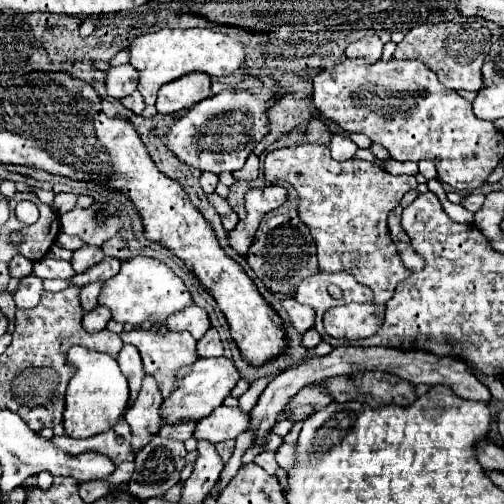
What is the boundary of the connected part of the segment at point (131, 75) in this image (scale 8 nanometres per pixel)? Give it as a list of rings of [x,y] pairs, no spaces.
[[[130,64],[124,66],[116,66],[116,68],[108,68],[106,72],[106,92],[112,98],[124,98],[128,94],[132,94],[138,86],[138,74],[136,68],[132,68]]]

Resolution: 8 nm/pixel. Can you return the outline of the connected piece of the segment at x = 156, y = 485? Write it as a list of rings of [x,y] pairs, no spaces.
[[[152,438],[144,450],[136,454],[136,470],[128,482],[134,498],[162,498],[172,486],[180,482],[180,472],[186,466],[186,448],[182,442],[168,438]]]

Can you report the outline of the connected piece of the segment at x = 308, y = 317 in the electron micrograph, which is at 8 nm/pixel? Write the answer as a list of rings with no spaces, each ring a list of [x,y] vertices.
[[[284,298],[282,300],[282,306],[286,308],[290,320],[292,320],[292,326],[298,330],[298,332],[306,332],[314,326],[314,318],[316,318],[316,312],[310,308],[310,306],[304,306],[304,304],[298,304],[294,298]]]

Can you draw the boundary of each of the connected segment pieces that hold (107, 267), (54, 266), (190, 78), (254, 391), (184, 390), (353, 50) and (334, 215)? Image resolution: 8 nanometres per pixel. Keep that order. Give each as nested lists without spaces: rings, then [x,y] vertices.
[[[104,258],[104,262],[100,262],[100,266],[92,266],[92,270],[86,270],[84,274],[76,274],[72,280],[70,280],[70,286],[86,286],[86,284],[92,284],[92,282],[104,282],[108,278],[112,278],[116,272],[120,270],[120,260],[116,258]]]
[[[42,258],[34,262],[34,274],[38,278],[72,278],[76,272],[72,270],[72,264],[66,260],[54,260],[54,258]]]
[[[186,74],[160,88],[156,108],[160,114],[174,114],[206,100],[210,94],[210,78],[206,74]]]
[[[270,376],[270,378],[260,378],[258,382],[254,382],[254,384],[240,396],[240,400],[238,400],[238,402],[240,402],[240,404],[238,404],[240,410],[250,412],[250,410],[254,408],[254,404],[258,402],[258,394],[266,388],[266,384],[268,384],[272,378],[274,378],[274,376]]]
[[[220,356],[220,358],[204,358],[196,360],[192,366],[184,366],[176,370],[176,386],[168,398],[164,398],[160,406],[160,418],[164,424],[178,424],[178,422],[198,422],[204,416],[208,416],[214,408],[218,408],[226,396],[230,396],[230,390],[240,380],[240,374],[232,360]]]
[[[366,36],[366,38],[362,38],[362,40],[352,42],[352,44],[346,48],[344,56],[346,56],[346,58],[366,58],[368,62],[378,62],[380,56],[382,56],[382,46],[384,46],[384,44],[380,42],[378,36]]]
[[[316,144],[290,146],[290,148],[280,148],[280,150],[270,152],[264,160],[264,178],[270,184],[284,180],[296,188],[298,198],[300,198],[298,212],[300,212],[302,222],[310,228],[312,238],[316,242],[320,270],[322,272],[350,272],[354,274],[356,282],[362,282],[376,294],[374,304],[346,304],[346,306],[330,308],[324,314],[326,332],[334,338],[346,338],[346,340],[360,340],[360,338],[368,338],[376,334],[384,320],[384,314],[382,314],[384,304],[394,296],[396,286],[412,274],[412,270],[408,270],[400,260],[400,254],[392,242],[386,220],[388,220],[388,212],[400,204],[402,196],[408,190],[416,188],[418,184],[416,178],[414,176],[392,176],[380,170],[378,166],[374,166],[372,162],[362,162],[362,160],[338,162],[330,156],[328,146],[316,146]]]

